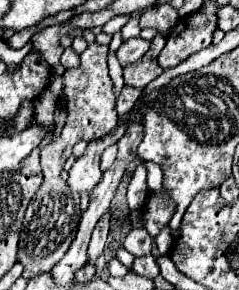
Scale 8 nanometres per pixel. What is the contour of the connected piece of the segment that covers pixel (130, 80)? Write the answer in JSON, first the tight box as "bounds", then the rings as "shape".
{"bounds":[123,34,167,90],"shape":[[[157,34],[151,42],[149,52],[139,62],[135,62],[133,66],[123,68],[123,80],[127,86],[143,90],[151,80],[155,80],[163,72],[163,68],[157,64],[157,56],[159,56],[161,48],[165,46],[165,42],[167,42],[165,36]]]}

